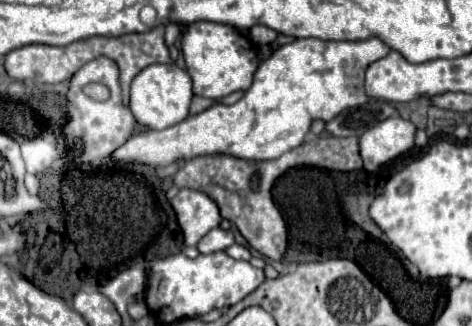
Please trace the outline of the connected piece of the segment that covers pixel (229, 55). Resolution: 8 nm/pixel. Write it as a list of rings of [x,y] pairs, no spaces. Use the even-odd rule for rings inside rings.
[[[192,23],[182,33],[182,55],[186,71],[194,85],[194,95],[222,99],[234,91],[246,91],[252,85],[254,71],[260,65],[258,49],[244,31],[220,23]]]

